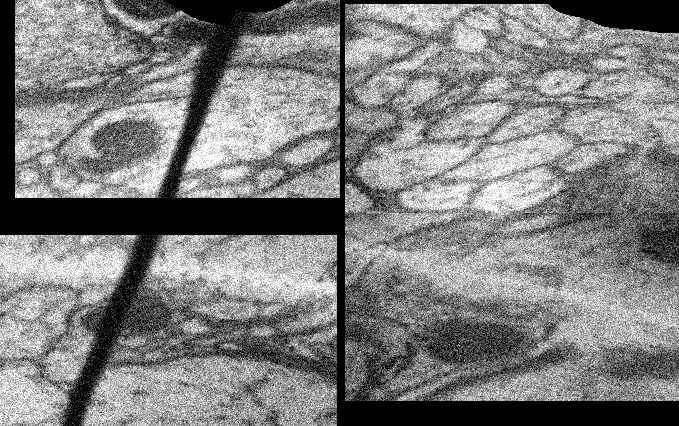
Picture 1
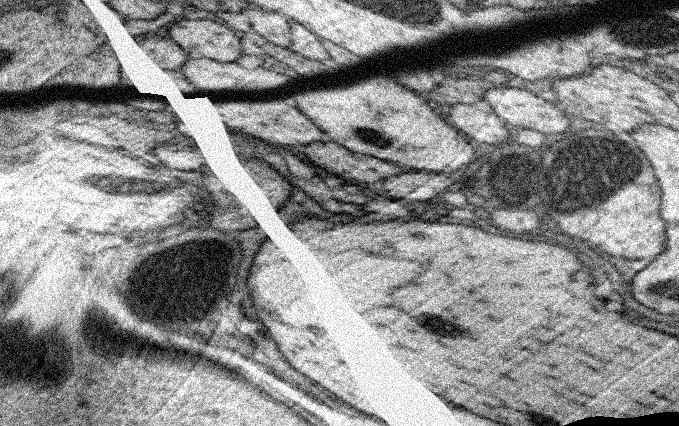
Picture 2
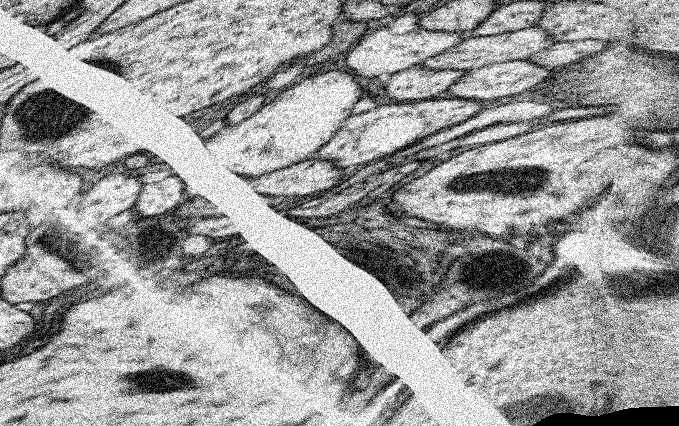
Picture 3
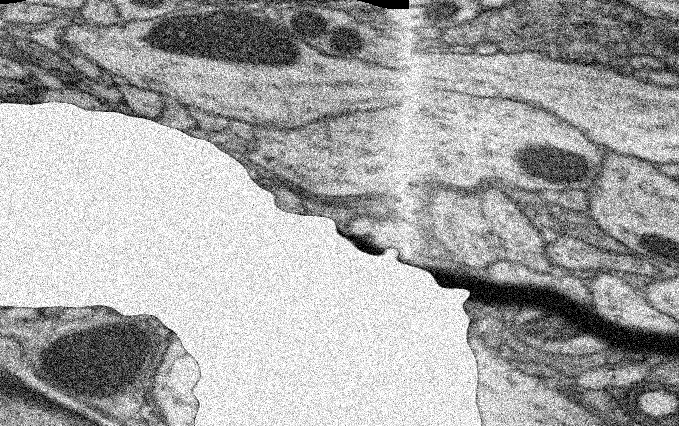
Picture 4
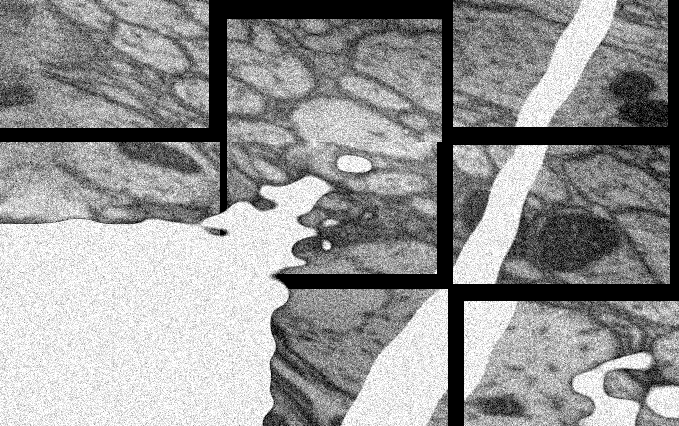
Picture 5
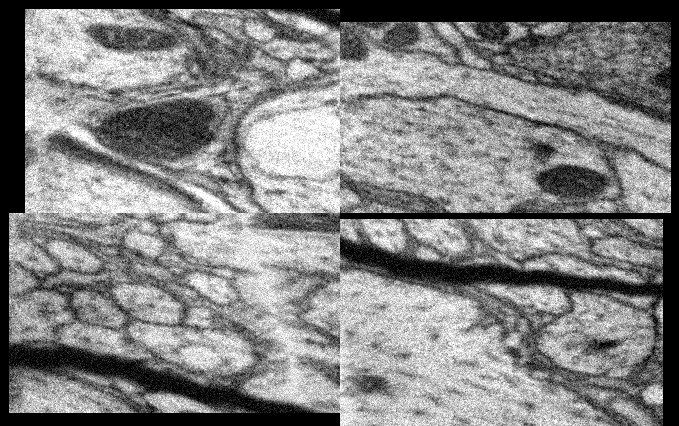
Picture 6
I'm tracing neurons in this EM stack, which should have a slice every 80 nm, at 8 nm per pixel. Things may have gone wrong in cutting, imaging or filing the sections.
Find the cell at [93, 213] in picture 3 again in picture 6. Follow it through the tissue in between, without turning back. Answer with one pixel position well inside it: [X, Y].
[430, 223]

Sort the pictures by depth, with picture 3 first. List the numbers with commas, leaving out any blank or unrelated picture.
3, 1, 5, 6, 2, 4

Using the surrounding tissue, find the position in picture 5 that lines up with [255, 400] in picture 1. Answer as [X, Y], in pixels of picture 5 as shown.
[385, 303]

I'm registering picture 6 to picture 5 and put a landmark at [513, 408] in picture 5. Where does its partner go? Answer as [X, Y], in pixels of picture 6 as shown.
[389, 387]

